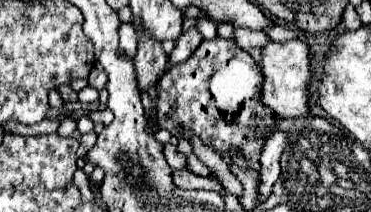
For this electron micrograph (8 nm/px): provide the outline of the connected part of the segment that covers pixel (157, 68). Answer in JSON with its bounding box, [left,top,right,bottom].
[134,37,166,91]

